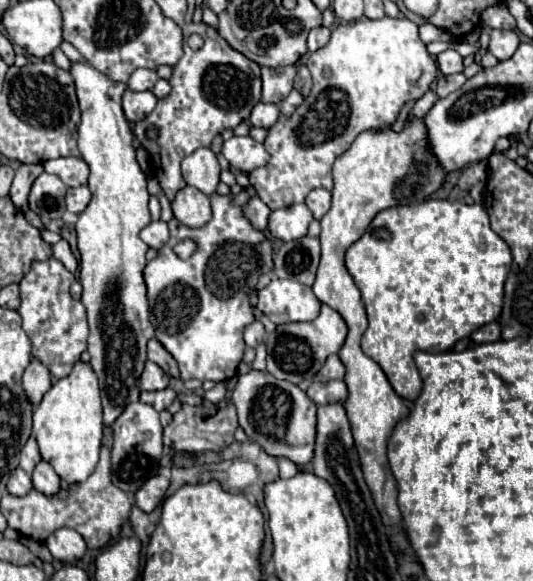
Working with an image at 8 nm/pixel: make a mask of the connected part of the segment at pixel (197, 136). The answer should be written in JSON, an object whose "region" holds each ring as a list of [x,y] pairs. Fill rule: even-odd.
{"region":[[[187,23],[183,27],[183,37],[183,57],[173,67],[173,77],[169,79],[173,91],[159,99],[153,113],[133,127],[135,137],[151,157],[153,173],[169,201],[173,201],[175,193],[187,185],[181,175],[183,157],[199,147],[209,147],[213,137],[223,129],[235,129],[241,121],[247,121],[251,109],[261,101],[261,67],[235,51],[223,37],[219,37],[217,29],[205,23]],[[193,33],[203,37],[201,49],[191,49],[187,45],[187,37]],[[149,125],[159,127],[159,139],[151,141],[145,137]]]}

